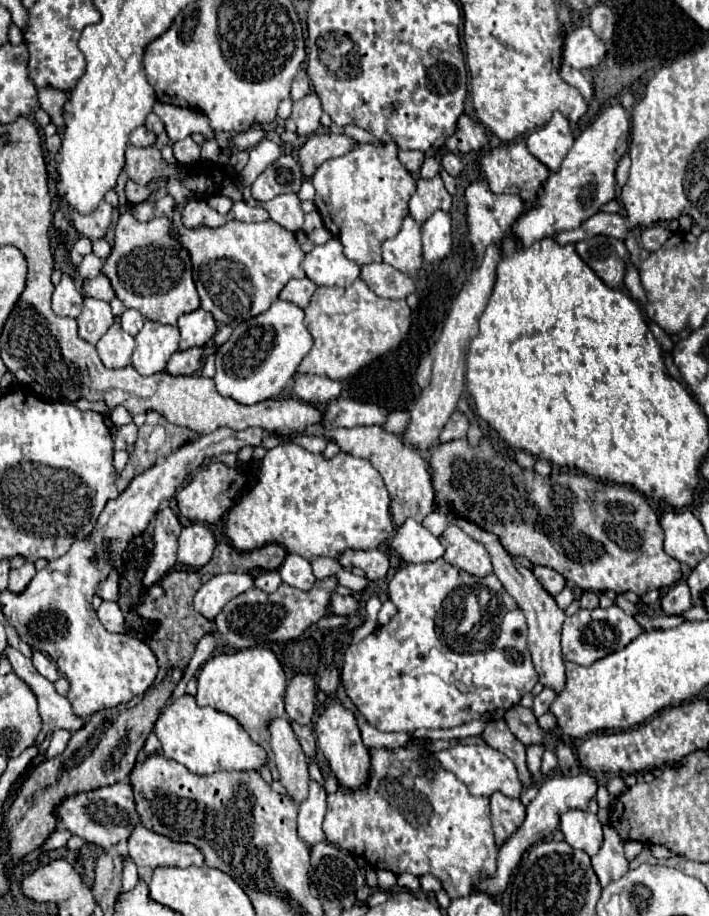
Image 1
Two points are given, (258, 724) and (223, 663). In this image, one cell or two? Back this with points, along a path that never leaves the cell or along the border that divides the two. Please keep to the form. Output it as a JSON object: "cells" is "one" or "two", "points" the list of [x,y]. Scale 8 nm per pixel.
{"cells":"one","points":[[263,717]]}

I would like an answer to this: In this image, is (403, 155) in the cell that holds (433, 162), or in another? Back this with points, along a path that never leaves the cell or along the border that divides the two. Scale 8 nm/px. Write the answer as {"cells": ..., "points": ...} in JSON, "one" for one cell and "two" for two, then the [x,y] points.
{"cells":"two","points":[[418,176],[418,172],[420,171],[425,156]]}

